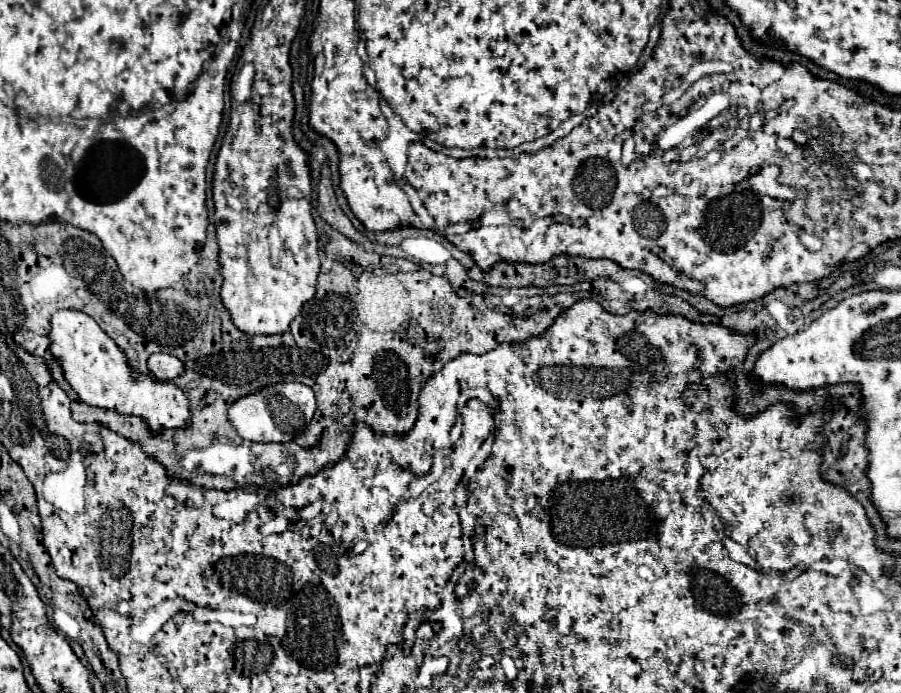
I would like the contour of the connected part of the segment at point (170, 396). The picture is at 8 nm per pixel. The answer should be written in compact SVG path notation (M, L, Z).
M62 309L52 315L48 337L50 353L54 359L58 359L58 365L64 371L64 379L72 385L72 389L86 405L114 409L122 415L136 415L146 421L150 435L160 435L166 429L186 429L190 425L192 409L186 393L172 383L162 383L172 381L184 373L180 359L166 353L154 353L148 359L148 369L160 381L138 375L138 371L128 365L124 353L100 329L100 325L90 315L72 309Z

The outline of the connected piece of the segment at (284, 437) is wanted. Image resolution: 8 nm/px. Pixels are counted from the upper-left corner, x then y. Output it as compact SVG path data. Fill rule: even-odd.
M300 383L268 385L256 395L247 395L234 402L228 414L235 414L235 429L244 440L251 442L286 443L294 441L310 425L316 413L314 391Z

